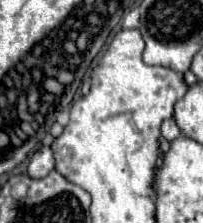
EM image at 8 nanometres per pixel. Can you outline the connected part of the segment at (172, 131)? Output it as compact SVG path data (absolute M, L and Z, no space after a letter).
M169 118L169 120L165 120L165 122L161 124L161 136L163 136L163 138L175 140L179 134L181 134L181 132L179 132L179 126L175 124L173 118Z

